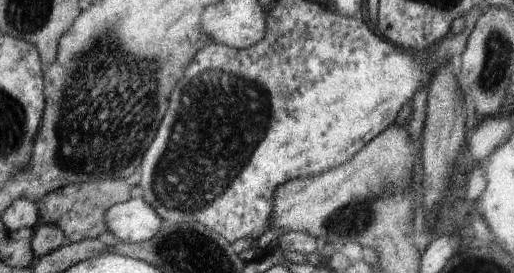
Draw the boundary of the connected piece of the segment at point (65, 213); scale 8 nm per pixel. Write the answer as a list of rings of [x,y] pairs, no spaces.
[[[124,178],[101,179],[91,183],[80,183],[64,186],[49,192],[38,200],[38,226],[58,226],[66,237],[67,244],[76,244],[81,240],[97,239],[100,234],[108,231],[104,214],[108,208],[128,202],[130,184]]]

